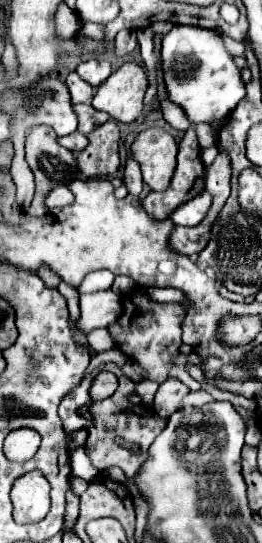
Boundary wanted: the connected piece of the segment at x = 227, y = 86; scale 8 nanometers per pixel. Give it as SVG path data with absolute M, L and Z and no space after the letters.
M175 25L161 39L161 63L167 97L185 111L191 125L211 125L213 121L227 117L245 97L245 83L237 65L233 63L233 57L221 39L209 29Z

